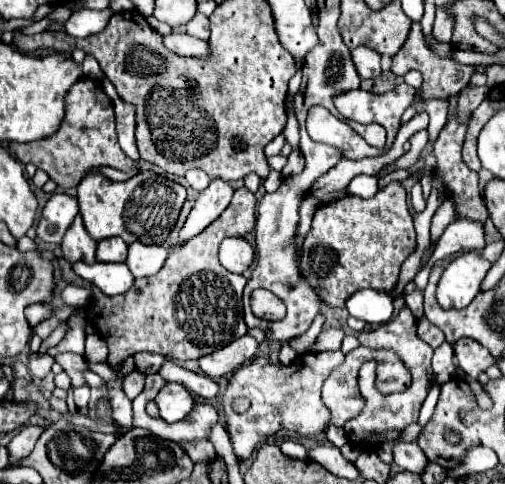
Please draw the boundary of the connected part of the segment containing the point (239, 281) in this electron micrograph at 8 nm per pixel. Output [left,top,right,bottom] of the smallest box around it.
[58,188,256,366]

